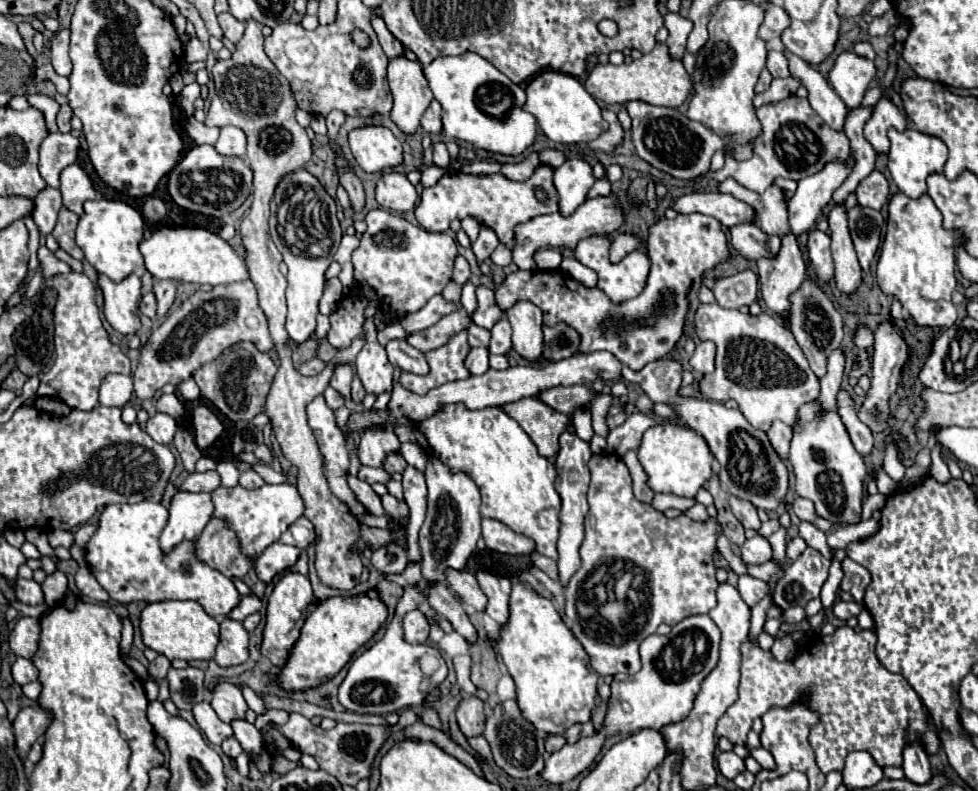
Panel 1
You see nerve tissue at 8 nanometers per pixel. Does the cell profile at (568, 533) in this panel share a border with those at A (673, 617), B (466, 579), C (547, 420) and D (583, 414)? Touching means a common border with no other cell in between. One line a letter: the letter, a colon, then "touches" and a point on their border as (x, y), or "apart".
A: touches (583, 520)
B: apart
C: touches (558, 442)
D: touches (580, 437)

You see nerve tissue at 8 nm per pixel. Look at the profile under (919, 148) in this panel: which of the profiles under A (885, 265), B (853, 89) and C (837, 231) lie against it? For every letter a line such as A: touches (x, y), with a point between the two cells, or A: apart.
A: touches (909, 197)
B: apart
C: apart

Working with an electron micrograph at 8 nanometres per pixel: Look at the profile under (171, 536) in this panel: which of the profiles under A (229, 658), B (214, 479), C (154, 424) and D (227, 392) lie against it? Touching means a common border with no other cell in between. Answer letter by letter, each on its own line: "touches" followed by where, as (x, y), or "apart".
A: apart
B: touches (194, 492)
C: apart
D: apart

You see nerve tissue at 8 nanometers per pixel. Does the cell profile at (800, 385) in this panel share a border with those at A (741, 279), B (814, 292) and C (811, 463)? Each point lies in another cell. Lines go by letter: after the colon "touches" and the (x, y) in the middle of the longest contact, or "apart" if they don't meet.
A: touches (725, 307)
B: touches (802, 351)
C: touches (800, 406)

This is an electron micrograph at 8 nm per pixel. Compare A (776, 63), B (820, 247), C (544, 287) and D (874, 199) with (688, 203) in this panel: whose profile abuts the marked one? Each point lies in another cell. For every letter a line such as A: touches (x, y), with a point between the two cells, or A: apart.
A: apart
B: apart
C: touches (706, 215)
D: apart

